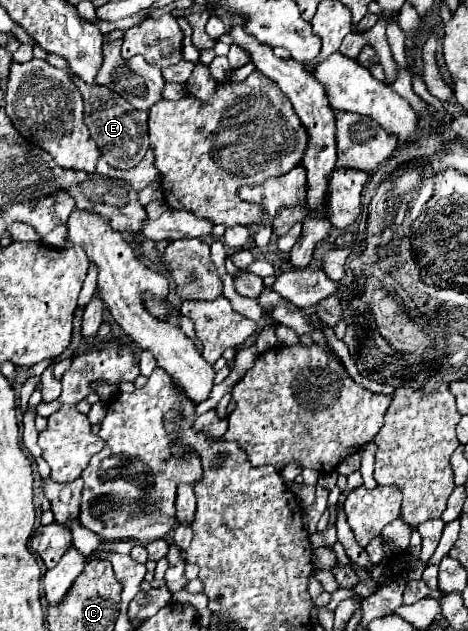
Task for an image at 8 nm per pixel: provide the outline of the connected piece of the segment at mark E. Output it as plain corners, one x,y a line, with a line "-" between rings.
73,77
73,83
81,89
85,99
85,123
93,141
97,143
101,155
113,169
133,169
149,149
149,131
147,131
147,111
137,111
129,101
119,93
113,93
101,85
85,85
81,79

